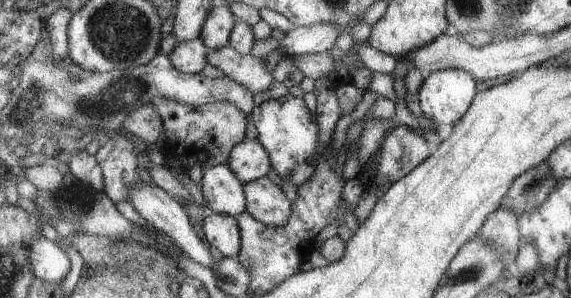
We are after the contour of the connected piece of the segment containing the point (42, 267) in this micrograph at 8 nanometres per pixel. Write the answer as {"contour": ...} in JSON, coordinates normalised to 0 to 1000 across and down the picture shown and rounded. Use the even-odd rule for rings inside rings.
{"contour":[[[74,789],[54,805],[49,826],[54,899],[65,933],[89,946],[109,946],[124,906],[121,856],[110,846],[96,809]]]}

